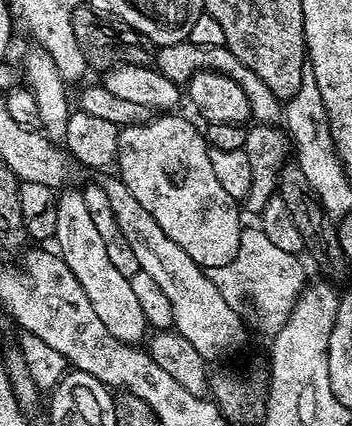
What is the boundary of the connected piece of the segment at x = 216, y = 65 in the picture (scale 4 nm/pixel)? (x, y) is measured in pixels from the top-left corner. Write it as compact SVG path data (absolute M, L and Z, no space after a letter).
M187 41L166 45L157 50L154 66L156 70L161 71L166 77L170 77L170 81L181 85L188 84L199 71L217 71L223 75L228 75L232 81L237 81L238 85L242 85L243 92L246 93L246 99L250 103L252 119L256 123L274 125L283 116L282 101L271 92L270 87L256 73L247 69L242 61L238 61L238 57L234 57L234 53L230 53L230 49L226 46L203 47Z

